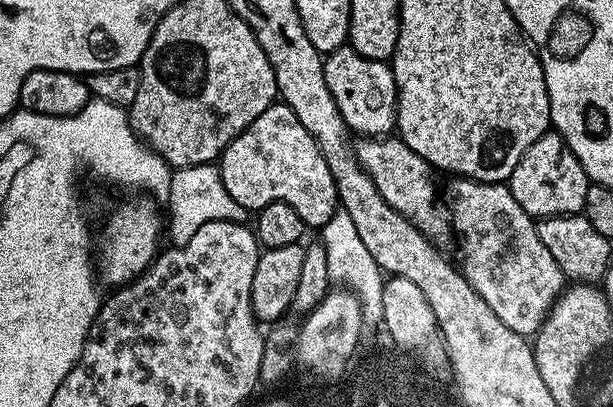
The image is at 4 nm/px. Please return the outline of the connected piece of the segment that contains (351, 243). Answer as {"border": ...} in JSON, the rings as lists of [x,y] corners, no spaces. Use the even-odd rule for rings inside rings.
{"border":[[[341,208],[337,209],[337,212],[331,216],[330,222],[324,224],[320,230],[320,235],[322,235],[320,243],[326,250],[326,266],[332,282],[352,291],[358,298],[365,325],[381,325],[385,314],[382,290],[386,278],[377,262],[371,257],[370,250],[363,245],[362,238],[359,237],[358,230],[350,219],[350,214]]]}

